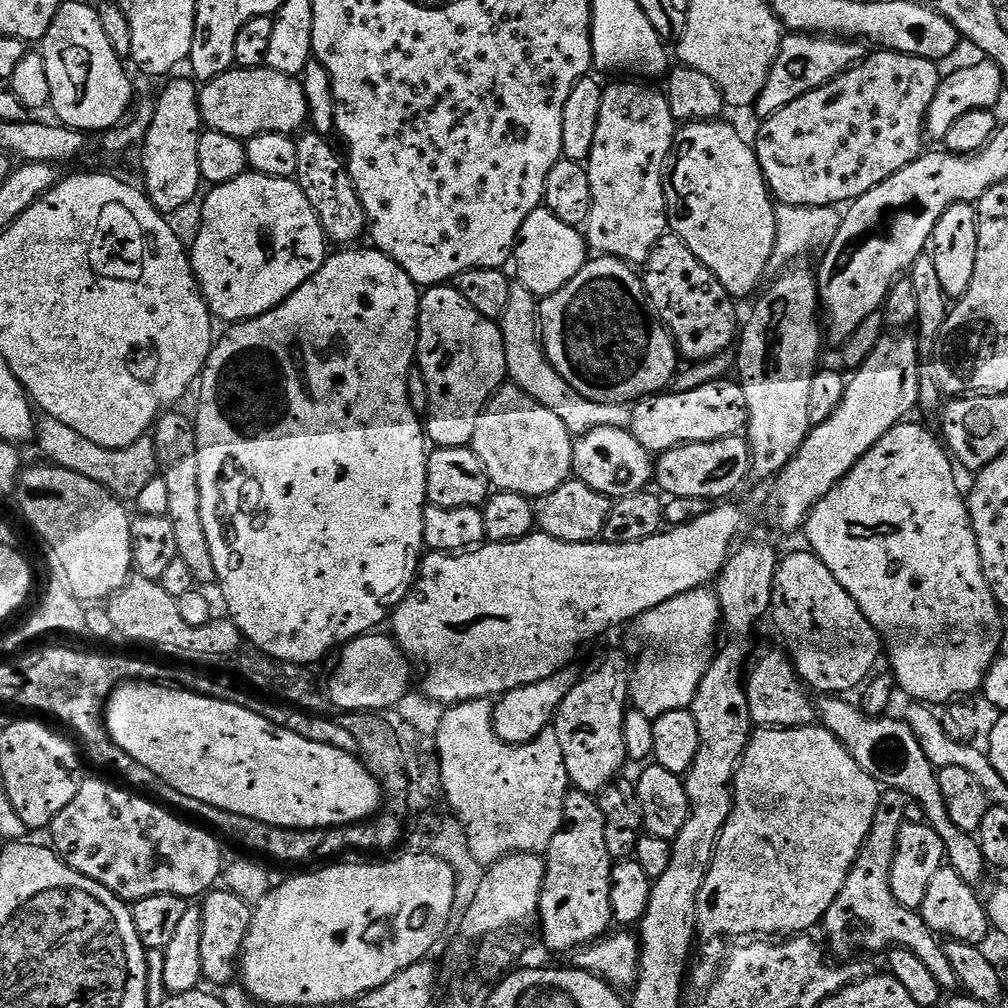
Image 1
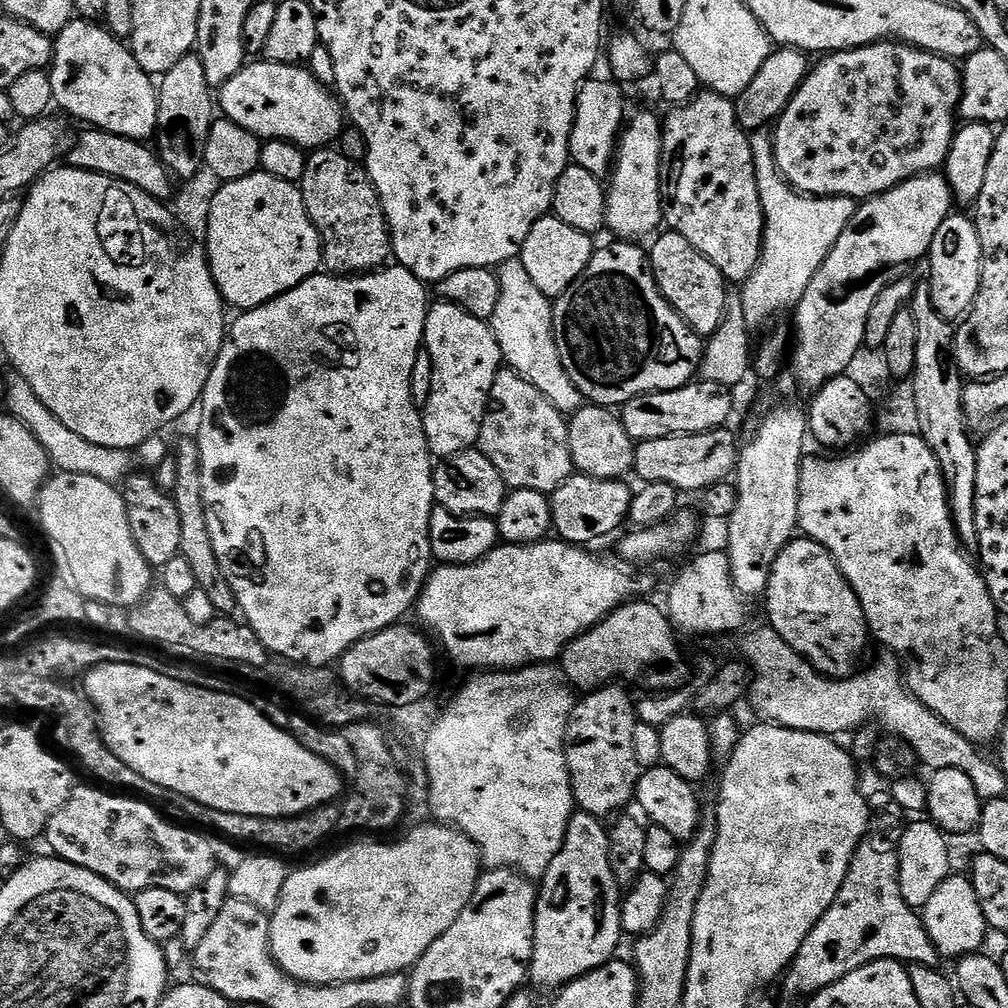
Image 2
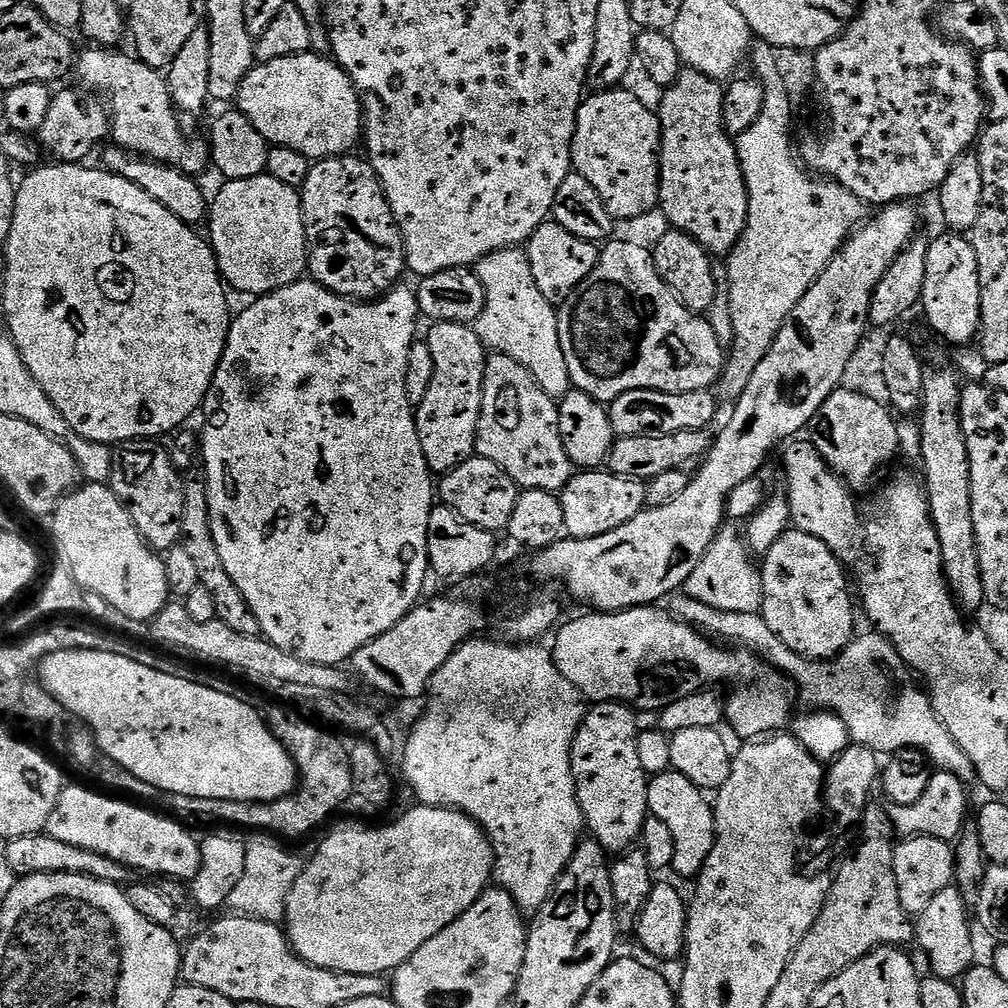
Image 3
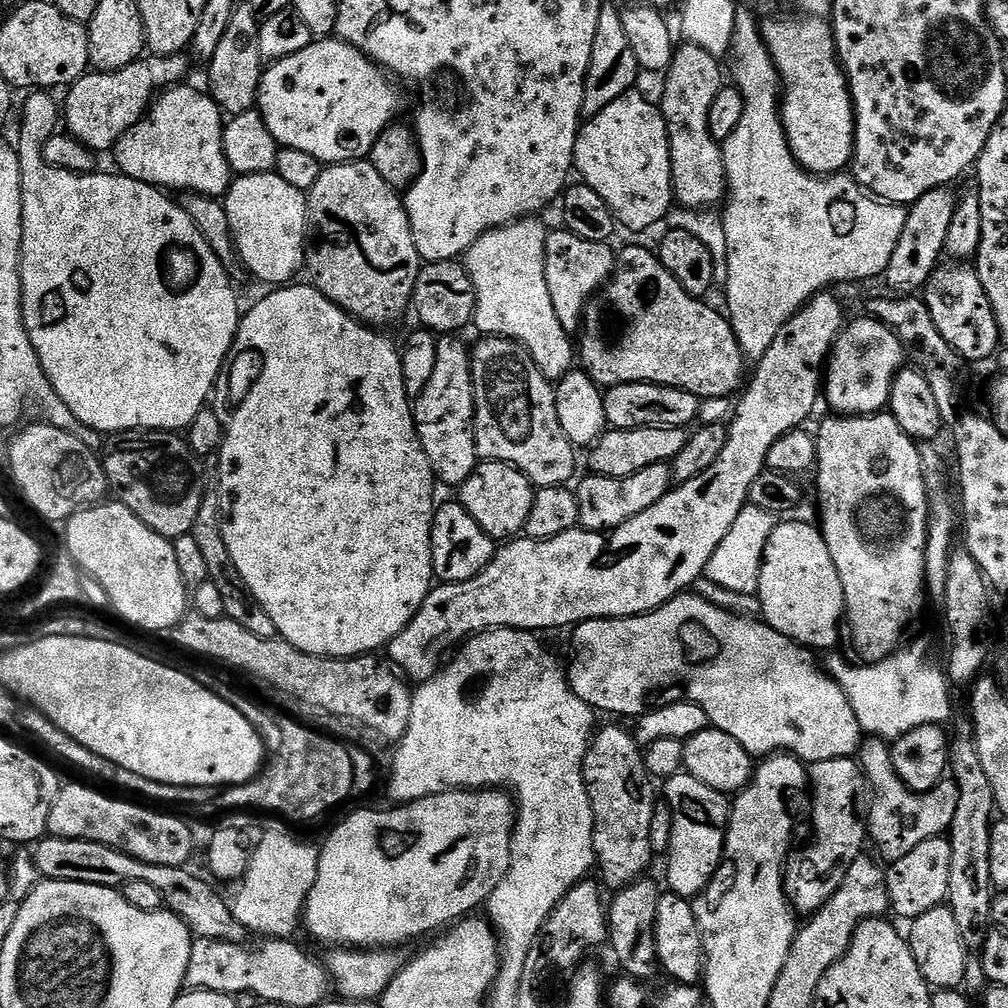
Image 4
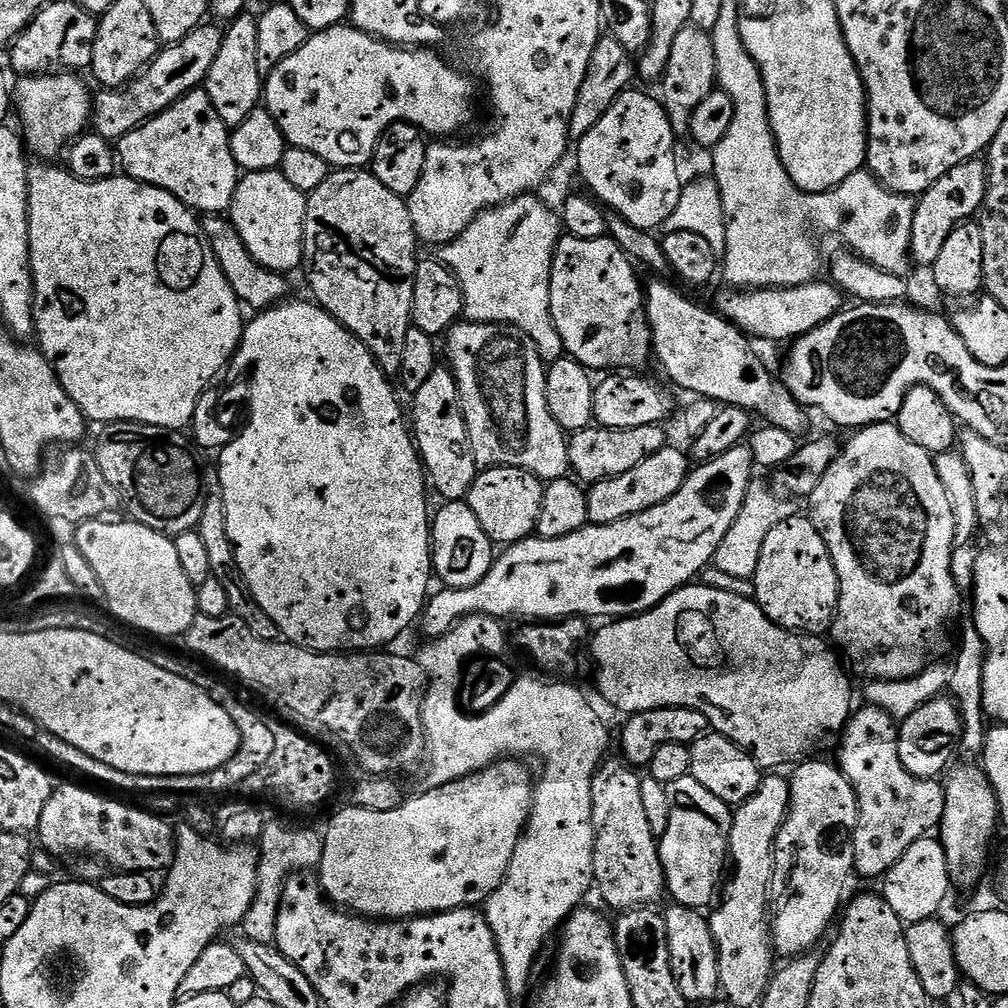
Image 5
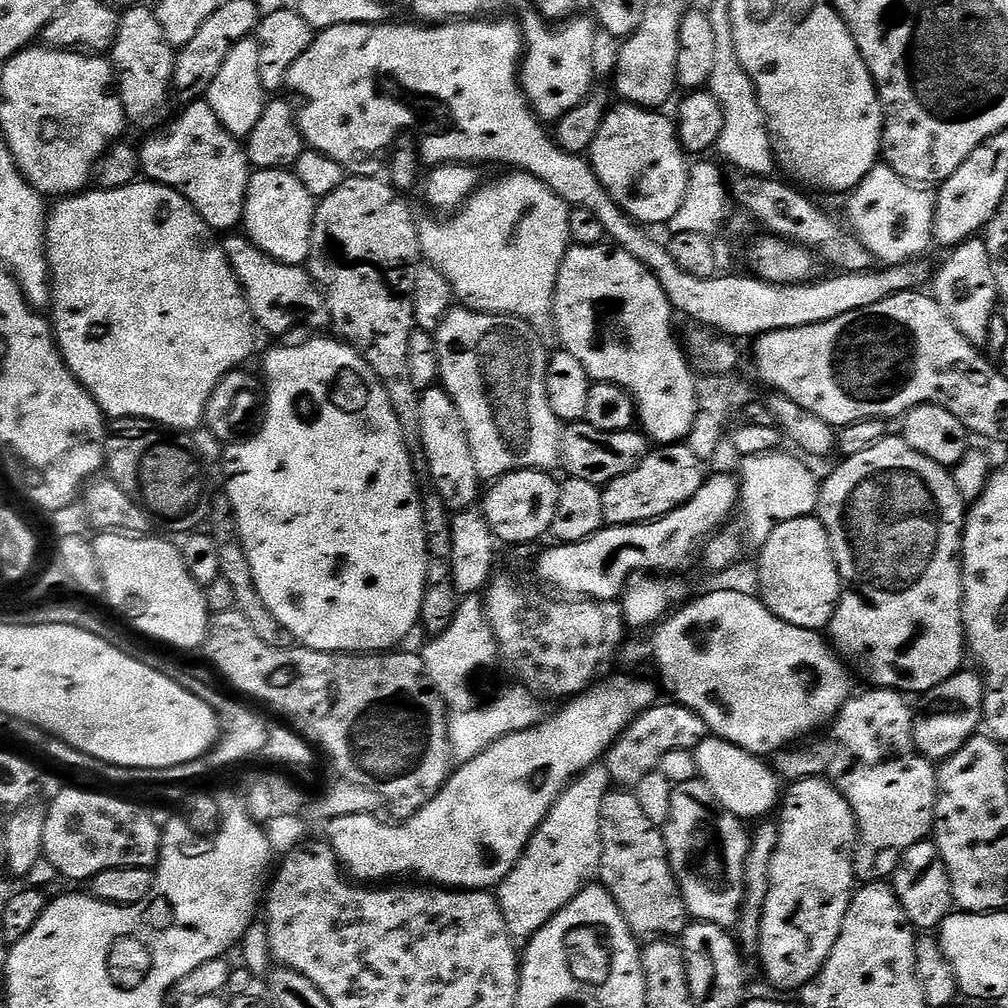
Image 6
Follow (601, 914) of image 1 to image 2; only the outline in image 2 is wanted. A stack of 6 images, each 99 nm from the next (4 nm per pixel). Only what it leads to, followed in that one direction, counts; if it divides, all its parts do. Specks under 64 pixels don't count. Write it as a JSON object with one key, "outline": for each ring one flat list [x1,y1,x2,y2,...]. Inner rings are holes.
{"outline":[[577,811,568,824,562,850,554,854,554,862,550,862,543,880,539,881,530,980,540,988,559,990,565,984,598,970,617,955,616,947,620,944,620,936,622,937,622,888,616,883,614,870,610,870,608,828,600,824,603,823,597,817,588,812]]}

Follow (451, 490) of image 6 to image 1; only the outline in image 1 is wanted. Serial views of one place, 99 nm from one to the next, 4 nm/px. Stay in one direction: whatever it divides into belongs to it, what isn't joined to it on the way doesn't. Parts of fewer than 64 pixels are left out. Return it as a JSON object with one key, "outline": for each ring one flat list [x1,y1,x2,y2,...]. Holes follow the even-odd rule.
{"outline":[[432,286,421,295,420,317,416,331,416,360,428,387,426,436,438,448,466,448,474,438,474,426,489,400,500,391,508,375,506,346,500,325,486,318,462,298,455,286]]}

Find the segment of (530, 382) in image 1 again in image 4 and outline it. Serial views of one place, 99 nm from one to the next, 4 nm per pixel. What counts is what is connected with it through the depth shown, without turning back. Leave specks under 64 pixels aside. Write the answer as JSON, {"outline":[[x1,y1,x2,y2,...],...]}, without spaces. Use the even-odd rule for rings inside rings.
{"outline":[[536,218,515,220,513,224,482,234,482,238,478,238,478,242,468,248,462,263,467,268,476,291,474,328,484,336,505,336,507,340,515,340,528,351,544,377,558,382,566,373,573,371,574,340,573,337,572,340,568,337,571,336,569,329,558,322,558,314,554,314,554,302,550,302,550,286,546,286,544,266,544,246,549,229,543,228,538,221]]}

